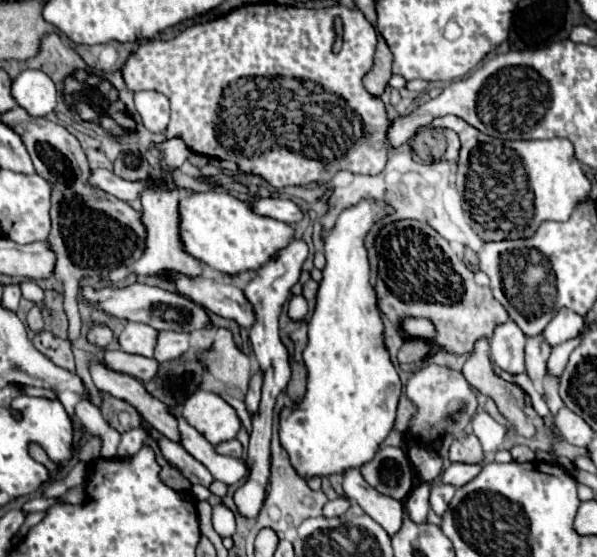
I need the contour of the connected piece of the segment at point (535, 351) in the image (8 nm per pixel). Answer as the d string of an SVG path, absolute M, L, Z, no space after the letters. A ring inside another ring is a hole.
M543 333L537 337L527 337L527 347L525 347L525 361L527 361L527 375L531 381L541 381L547 375L545 361L549 359L551 347L545 341Z

